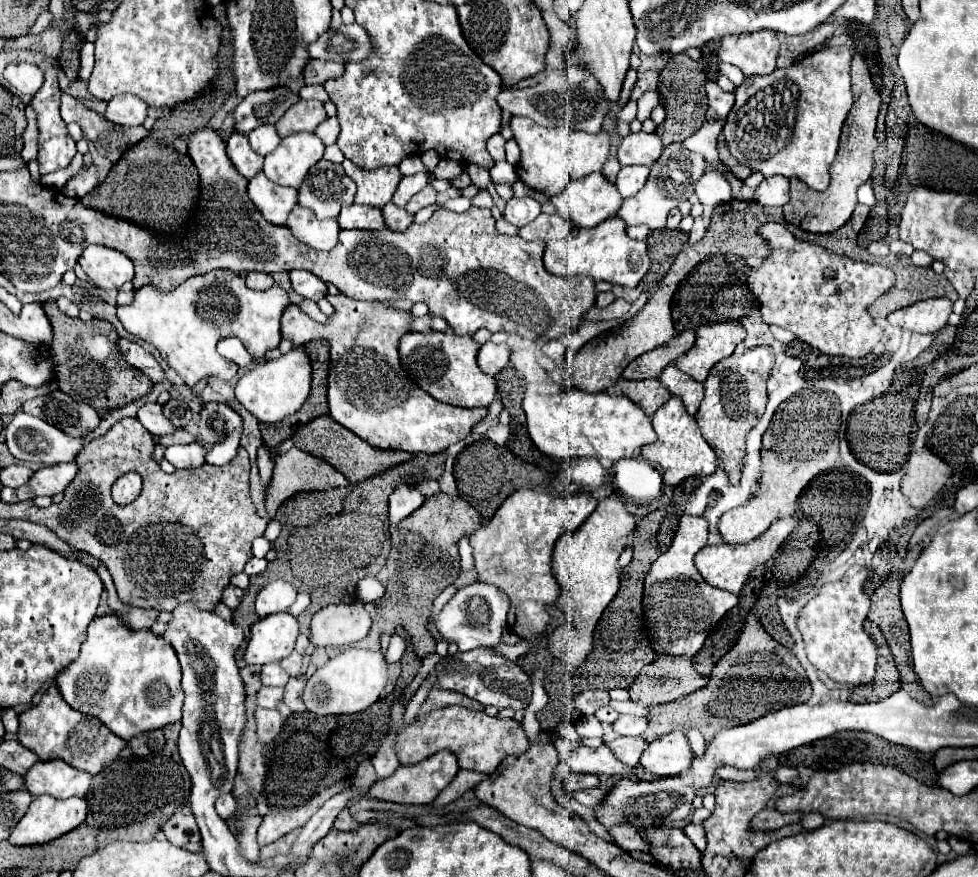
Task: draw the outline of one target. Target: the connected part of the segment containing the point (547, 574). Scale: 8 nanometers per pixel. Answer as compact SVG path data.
M519 489L497 508L497 512L487 522L487 526L483 526L475 534L471 534L473 558L475 558L475 568L477 568L479 580L499 586L511 600L511 610L509 610L511 632L519 634L521 638L535 638L541 632L545 632L547 622L549 622L549 614L547 614L545 606L555 604L561 594L561 588L551 574L553 544L561 534L577 530L587 520L587 516L595 510L595 506L597 506L597 500L589 494L579 494L579 496L571 496L571 498L551 498L543 492L535 492L533 489Z

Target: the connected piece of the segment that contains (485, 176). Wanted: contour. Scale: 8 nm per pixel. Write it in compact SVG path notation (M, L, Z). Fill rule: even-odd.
M465 164L463 166L463 172L467 172L473 180L475 186L479 186L481 190L487 188L487 184L491 182L491 176L489 176L489 170L485 170L483 166L477 166L477 164Z

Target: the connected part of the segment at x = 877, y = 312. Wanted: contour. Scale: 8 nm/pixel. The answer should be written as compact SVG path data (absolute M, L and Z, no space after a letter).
M889 256L889 258L883 258L881 262L897 272L897 284L889 294L879 298L869 308L873 318L887 318L889 312L895 312L899 308L911 306L927 298L947 296L953 302L959 298L945 274L937 274L931 268L915 266L907 256L899 256L899 258Z

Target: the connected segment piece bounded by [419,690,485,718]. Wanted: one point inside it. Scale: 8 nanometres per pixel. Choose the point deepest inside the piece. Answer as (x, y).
(437, 698)

